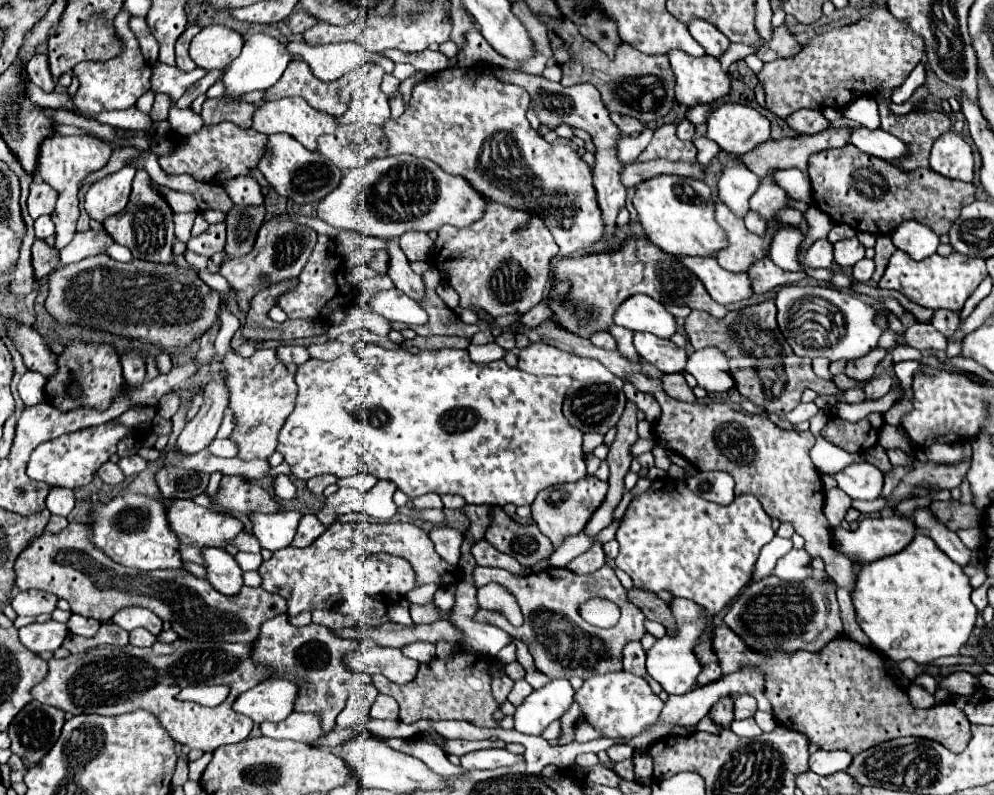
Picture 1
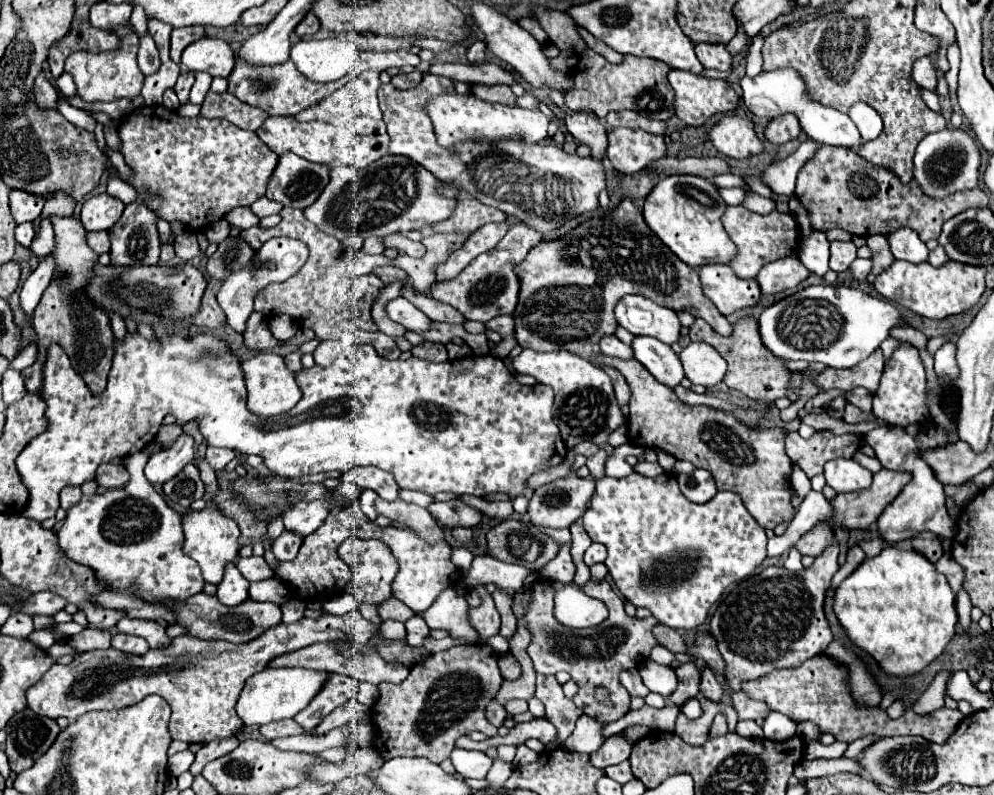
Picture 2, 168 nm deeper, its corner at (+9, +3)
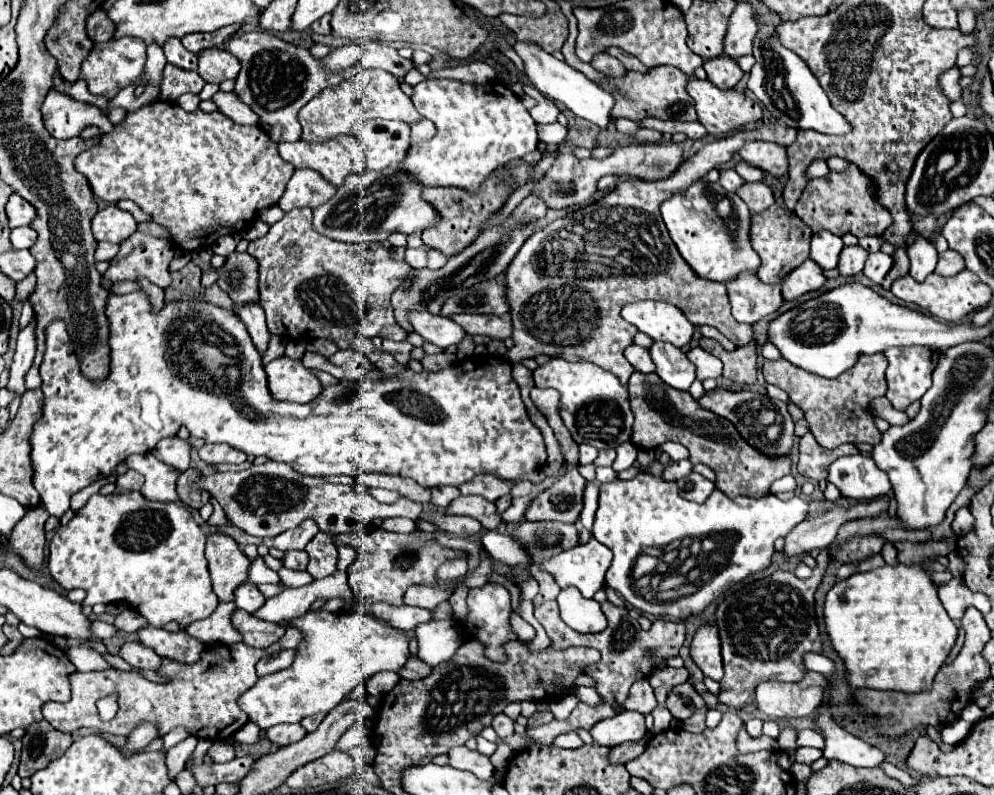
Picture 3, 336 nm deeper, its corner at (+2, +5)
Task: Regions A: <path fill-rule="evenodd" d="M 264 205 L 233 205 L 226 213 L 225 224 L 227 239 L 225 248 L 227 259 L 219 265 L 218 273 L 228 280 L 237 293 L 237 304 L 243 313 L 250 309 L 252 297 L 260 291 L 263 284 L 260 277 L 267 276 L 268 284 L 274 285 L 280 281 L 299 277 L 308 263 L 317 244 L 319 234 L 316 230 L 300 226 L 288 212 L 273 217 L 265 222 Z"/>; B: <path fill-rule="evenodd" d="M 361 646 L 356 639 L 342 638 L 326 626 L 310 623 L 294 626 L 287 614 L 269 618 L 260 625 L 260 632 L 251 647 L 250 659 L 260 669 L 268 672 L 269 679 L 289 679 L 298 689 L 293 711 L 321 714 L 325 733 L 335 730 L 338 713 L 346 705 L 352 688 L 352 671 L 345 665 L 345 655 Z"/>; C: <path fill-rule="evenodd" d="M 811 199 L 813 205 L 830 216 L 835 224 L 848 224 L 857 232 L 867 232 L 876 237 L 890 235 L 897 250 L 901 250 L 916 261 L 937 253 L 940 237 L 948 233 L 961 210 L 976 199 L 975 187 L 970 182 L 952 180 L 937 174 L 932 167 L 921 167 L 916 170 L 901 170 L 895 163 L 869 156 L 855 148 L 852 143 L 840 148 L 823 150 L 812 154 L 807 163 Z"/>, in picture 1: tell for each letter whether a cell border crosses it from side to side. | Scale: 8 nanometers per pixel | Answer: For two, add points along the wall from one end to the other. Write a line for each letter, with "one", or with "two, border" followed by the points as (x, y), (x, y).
A: two, border (264, 220), (257, 229), (251, 250), (244, 255), (227, 259)
B: one
C: two, border (888, 234), (902, 221), (911, 219), (923, 223), (939, 235)

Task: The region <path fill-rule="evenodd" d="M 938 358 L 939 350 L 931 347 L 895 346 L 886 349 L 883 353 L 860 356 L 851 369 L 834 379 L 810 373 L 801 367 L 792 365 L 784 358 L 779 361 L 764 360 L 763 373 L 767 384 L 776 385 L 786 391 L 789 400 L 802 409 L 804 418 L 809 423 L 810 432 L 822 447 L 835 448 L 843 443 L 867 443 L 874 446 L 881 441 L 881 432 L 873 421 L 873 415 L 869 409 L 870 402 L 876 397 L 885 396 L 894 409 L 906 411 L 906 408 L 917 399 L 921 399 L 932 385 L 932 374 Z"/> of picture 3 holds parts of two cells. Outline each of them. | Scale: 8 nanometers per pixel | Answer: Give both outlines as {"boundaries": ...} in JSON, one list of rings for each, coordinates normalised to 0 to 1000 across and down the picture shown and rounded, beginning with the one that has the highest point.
{"boundaries":[[[[900,435],[888,442],[892,449],[892,464],[890,467],[890,479],[892,499],[899,514],[911,517],[923,502],[927,502],[930,494],[938,484],[938,470],[945,450],[945,440],[932,435]]],[[[888,444],[865,448],[856,464],[839,477],[815,469],[789,450],[784,454],[769,453],[768,459],[772,483],[791,492],[794,503],[807,514],[815,543],[827,562],[840,564],[848,557],[872,557],[879,561],[886,555],[886,543],[878,530],[874,509],[879,501],[890,498],[892,491],[892,449]]]]}

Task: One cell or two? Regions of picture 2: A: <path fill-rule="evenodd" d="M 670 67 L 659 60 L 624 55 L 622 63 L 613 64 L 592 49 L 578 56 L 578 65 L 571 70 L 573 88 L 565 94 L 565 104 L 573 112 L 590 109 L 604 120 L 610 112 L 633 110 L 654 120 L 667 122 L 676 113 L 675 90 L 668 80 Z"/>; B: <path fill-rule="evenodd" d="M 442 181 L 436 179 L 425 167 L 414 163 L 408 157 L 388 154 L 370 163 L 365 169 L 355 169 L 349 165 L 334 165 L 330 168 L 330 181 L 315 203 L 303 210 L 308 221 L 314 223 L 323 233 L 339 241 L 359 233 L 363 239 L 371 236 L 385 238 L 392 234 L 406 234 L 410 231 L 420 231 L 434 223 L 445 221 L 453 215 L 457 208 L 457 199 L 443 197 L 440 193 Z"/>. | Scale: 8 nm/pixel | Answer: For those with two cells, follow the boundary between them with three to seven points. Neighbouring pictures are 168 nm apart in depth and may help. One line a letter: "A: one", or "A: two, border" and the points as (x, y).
A: one
B: one

